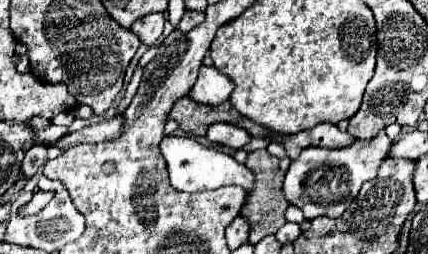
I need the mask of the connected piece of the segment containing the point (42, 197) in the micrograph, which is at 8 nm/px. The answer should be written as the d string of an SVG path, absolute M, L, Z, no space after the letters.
M42 190L34 192L32 200L24 206L24 214L28 216L28 214L36 214L36 212L40 212L40 210L52 200L52 196L54 196L54 192L42 192Z

